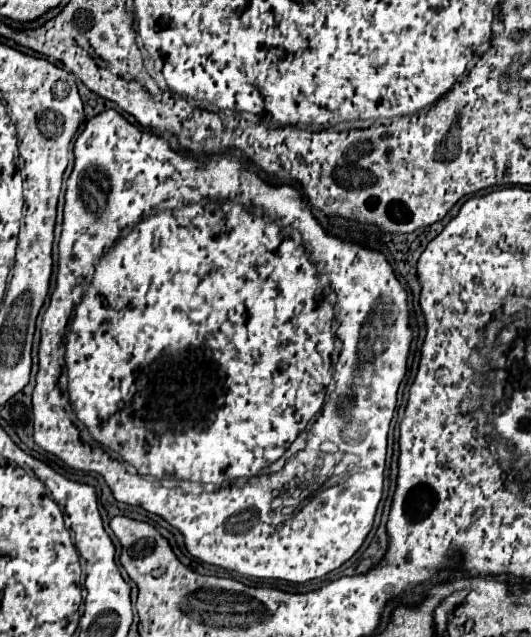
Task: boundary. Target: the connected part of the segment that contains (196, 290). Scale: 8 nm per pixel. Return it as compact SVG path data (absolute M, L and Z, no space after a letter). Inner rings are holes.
M104 110L104 112L102 112L102 114L98 114L98 116L94 116L94 118L90 118L90 120L88 120L88 124L86 124L86 128L84 128L84 132L82 132L82 134L80 134L80 136L78 136L78 138L76 138L76 142L74 142L74 156L76 156L76 164L74 164L74 170L72 170L72 174L70 174L70 178L68 178L68 182L66 182L66 204L64 204L64 224L62 224L62 236L60 236L60 242L58 242L58 250L60 250L60 260L58 260L58 280L56 280L56 290L54 290L54 292L52 292L52 296L50 296L50 306L48 306L48 310L46 310L46 312L44 312L44 318L42 318L42 340L40 340L40 344L39 344L39 348L38 348L38 358L40 358L40 370L38 370L38 376L36 376L36 388L34 388L34 390L33 390L33 393L32 393L32 412L34 412L34 442L36 442L36 444L38 444L38 446L40 446L40 448L42 448L42 450L46 450L46 452L50 452L50 454L54 454L54 456L58 456L58 458L60 458L60 460L62 460L62 462L64 462L64 464L68 464L68 466L70 466L70 468L76 468L76 470L88 470L88 472L98 472L98 474L102 474L102 476L104 476L104 480L106 480L106 484L108 484L108 486L110 486L110 488L112 488L112 494L114 494L114 498L116 498L116 500L118 500L118 502L124 502L124 504L134 504L134 506L142 506L142 508L144 508L144 510L148 510L148 512L152 512L152 514L158 514L158 516L162 516L162 518L164 518L164 520L166 520L166 522L168 522L168 524L172 524L172 526L174 526L174 528L178 528L178 530L180 530L180 532L182 532L182 534L184 534L184 540L186 540L186 548L188 548L188 550L190 550L190 554L192 554L192 556L196 556L196 558L200 558L200 560L204 560L204 562L206 562L206 564L216 564L216 566L222 566L222 568L226 568L226 570L238 570L238 572L240 572L240 574L244 574L244 576L256 576L256 578L284 578L284 580L288 580L288 582L306 582L306 580L312 580L312 578L322 578L322 576L326 576L326 574L328 574L328 572L332 572L332 570L336 570L336 568L340 568L340 566L342 566L342 564L344 564L344 562L346 562L346 560L350 560L350 558L352 558L352 556L354 556L354 552L356 552L356 550L358 550L358 548L360 548L360 546L362 546L362 542L364 542L364 540L366 540L366 536L368 536L368 532L370 532L370 530L372 530L372 522L374 522L374 514L376 514L376 508L378 508L378 502L380 502L380 498L382 498L382 480L384 480L384 460L386 460L386 444L388 444L388 430L390 430L390 422L392 422L392 416L394 416L394 408L396 408L396 394L398 394L398 386L400 386L400 380L402 380L402 378L404 378L404 372L406 372L406 358L408 358L408 350L410 350L410 342L412 342L412 332L410 332L410 326L408 326L408 306L406 306L406 290L404 290L404 288L402 288L402 286L400 286L400 282L399 282L399 281L398 281L398 279L397 279L397 278L396 278L396 276L394 276L394 272L392 272L392 268L390 268L390 264L388 264L388 260L386 260L386 258L384 258L384 256L382 256L382 254L380 254L380 252L372 252L372 250L371 250L371 249L369 249L369 248L362 248L362 246L360 246L360 244L354 244L354 243L355 243L355 242L352 242L352 240L350 240L350 239L349 239L349 238L346 238L346 239L339 239L339 238L336 238L336 237L332 237L332 236L328 236L328 235L329 235L329 234L327 234L327 233L326 233L326 232L325 232L325 231L324 231L324 230L322 230L322 226L320 226L320 224L318 224L318 222L316 222L316 218L314 218L314 216L312 216L312 212L310 212L310 208L306 208L306 206L304 206L304 202L302 202L302 198L300 198L300 196L298 196L298 192L296 192L296 190L294 190L294 188L292 188L292 186L286 186L286 184L284 184L284 186L270 186L270 184L266 184L266 182L264 182L264 180L262 180L262 178L260 178L260 176L258 176L258 172L248 172L248 170L244 170L244 168L242 168L242 164L240 164L240 160L239 160L239 159L238 159L238 158L237 158L237 157L236 157L236 156L235 156L235 155L232 155L232 154L228 154L228 153L222 153L222 154L219 154L219 155L216 155L216 156L213 156L213 157L211 157L211 158L210 158L210 164L199 164L199 163L198 163L198 161L197 161L197 159L196 159L196 158L194 158L194 157L190 157L190 156L187 156L187 155L186 155L186 154L181 154L181 153L182 153L182 152L178 152L178 151L175 151L175 150L172 150L172 148L170 148L170 146L168 146L168 142L166 142L166 140L164 140L164 138L163 138L163 136L161 136L161 135L159 135L159 136L157 136L157 135L156 135L156 134L154 134L154 133L152 133L152 132L151 132L151 131L150 131L150 130L146 130L146 129L143 129L143 130L138 130L138 128L136 128L136 126L134 126L134 124L130 124L130 122L126 122L126 120L124 120L124 118L122 118L122 116L120 116L120 114L118 114L118 112L116 112L116 110ZM104 192L108 192L108 194L106 194L106 200L98 200L98 196L100 196L100 194L104 194ZM290 230L296 230L296 232L298 232L298 236L300 236L300 240L302 240L302 244L300 244L300 242L296 242L296 240L294 240L294 238L292 238L292 236L290 236ZM319 262L322 262L322 264L324 264L324 274L326 274L326 278L328 278L328 284L330 284L330 288L332 288L332 290L334 290L334 292L336 292L336 304L334 304L334 314L332 314L332 304L328 304L328 302L326 302L326 298L324 298L324 286L322 286L322 284L320 284L320 280L318 280L318 276L316 276L316 272L314 272L314 264L318 264L318 263L319 263ZM72 310L74 310L74 320L72 320L72 324L70 324L70 330L68 330L68 334L66 334L66 322L70 322L70 314L72 314ZM332 318L336 318L336 322L338 322L338 328L337 328L337 330L336 330L336 332L335 332L335 336L336 336L336 338L337 338L337 339L338 339L338 340L340 340L340 342L341 342L341 344L342 344L342 349L341 349L341 351L340 351L340 353L339 353L339 351L338 351L338 350L337 350L337 347L338 347L338 344L339 344L339 342L335 342L335 346L336 346L336 348L335 348L335 350L334 350L334 352L333 352L333 354L332 354L332 348L334 348L334 342L332 342L332 336L334 336L334 334L332 334L332 328L330 328L330 326L332 326ZM62 354L66 354L66 366L68 366L68 382L70 382L70 394L66 394L66 390L68 390L68 386L66 386L66 384L64 384L64 388L62 388L62 386L60 386L60 382L62 382L62 376L64 376L64 370L62 370ZM332 366L335 366L335 372L336 372L336 373L335 373L335 374L334 374L334 375L333 375L333 379L334 379L334 390L332 390L332 392L330 392L330 398L328 398L328 400L326 400L326 402L324 402L324 390L326 390L326 386L328 386L328 384L330 384L330 382L332 382ZM70 398L72 398L72 404L74 404L74 412L76 412L76 416L78 416L78 418L80 418L80 420L82 420L82 422L84 422L84 424L86 424L86 426L88 426L88 430L90 430L90 434L92 434L92 438L94 438L94 440L96 440L96 442L98 442L98 444L102 444L102 448L112 448L112 450L116 450L116 452L118 452L118 454L120 454L120 458L122 458L122 460L126 460L126 462L130 462L130 464L134 464L134 466L136 466L136 470L138 470L138 474L130 474L130 472L126 472L126 470L124 470L124 462L120 462L120 460L114 460L114 458L110 458L110 454L108 454L108 452L106 452L106 450L102 450L102 448L100 448L100 446L96 446L96 444L90 444L90 442L84 442L84 438L82 438L82 424L76 424L76 418L74 418L74 414L72 414L72 410L70 410ZM324 440L330 440L330 442L334 442L334 444L338 444L338 450L340 450L340 452L354 452L354 454L356 454L356 456L358 456L358 458L360 458L360 462L358 462L358 464L354 464L354 468L356 468L356 470L354 470L354 473L351 473L351 474L350 474L350 473L349 473L349 474L348 474L348 475L347 475L347 476L346 476L346 478L345 478L345 479L344 479L344 480L343 480L343 481L342 481L342 482L341 482L341 483L345 483L345 482L346 482L346 485L345 485L345 486L342 486L342 487L341 487L341 486L339 486L339 487L338 487L338 485L336 485L336 486L334 486L334 487L330 487L330 488L329 488L329 489L324 489L324 490L321 490L321 491L320 491L320 493L319 493L319 494L317 494L317 495L316 495L316 496L315 496L315 497L314 497L314 498L313 498L313 500L311 500L311 503L310 503L310 504L308 504L308 505L305 505L305 506L303 506L303 507L302 507L302 508L301 508L301 510L300 510L300 512L298 512L298 514L296 514L296 516L284 516L284 506L274 506L274 498L276 498L276 496L274 496L274 490L276 490L276 488L278 488L278 471L280 471L280 470L281 470L281 469L282 469L282 468L283 468L283 466L284 466L284 465L285 465L285 461L287 461L287 460L288 460L288 462L286 462L286 466L284 466L284 468L302 468L302 462L308 462L308 456L318 456L318 446L320 446L320 444L322 444L322 442L324 442ZM142 474L154 474L154 476L158 476L158 478L176 478L176 480L179 480L179 481L175 481L175 482L177 482L177 483L176 483L176 484L185 484L185 488L184 488L184 489L185 489L185 491L186 491L186 492L184 492L184 490L182 490L182 488L178 488L178 486L176 486L176 488L174 488L174 490L168 490L168 488L164 488L164 486L162 486L162 484L160 484L160 480L154 480L154 478L146 478L146 476L142 476ZM180 478L186 478L186 480L196 480L196 482L204 482L204 484L208 484L208 482L210 482L210 484L220 484L220 482L224 482L224 480L235 480L235 481L234 481L234 482L233 482L233 483L234 483L234 484L230 484L230 486L227 486L227 485L229 485L229 483L228 483L228 482L224 482L224 483L223 483L223 484L221 484L221 487L223 487L223 485L224 485L224 486L226 486L226 488L218 488L218 490L214 490L214 492L206 492L206 490L202 490L202 492L200 492L200 494L198 494L198 496L196 496L196 494L188 494L188 493L192 493L192 485L194 485L194 483L193 483L193 482L189 482L189 481L185 481L185 480L180 480Z

